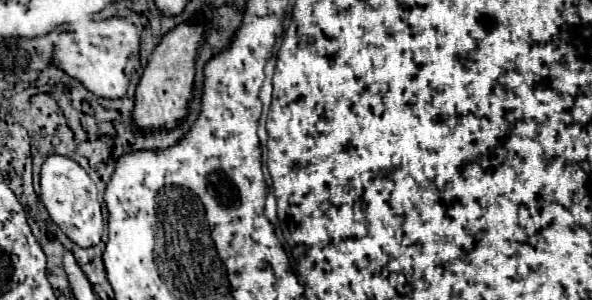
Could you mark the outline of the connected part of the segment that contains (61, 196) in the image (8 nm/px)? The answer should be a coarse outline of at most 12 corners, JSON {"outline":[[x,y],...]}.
{"outline":[[66,156],[42,164],[40,198],[80,248],[100,244],[96,184]]}

